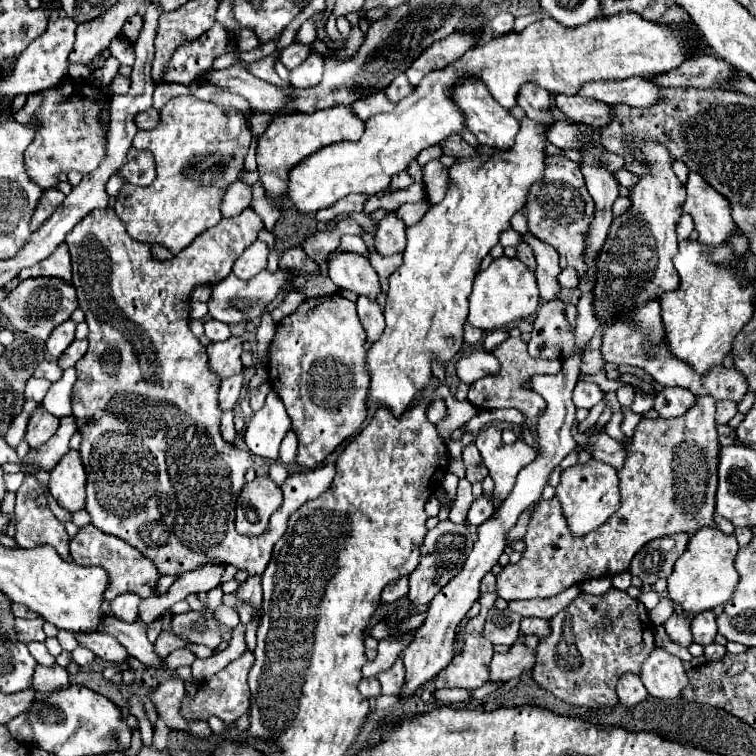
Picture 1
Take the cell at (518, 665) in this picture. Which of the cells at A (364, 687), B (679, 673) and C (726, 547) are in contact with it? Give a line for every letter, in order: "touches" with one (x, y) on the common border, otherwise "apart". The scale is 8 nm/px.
A: apart
B: apart
C: apart

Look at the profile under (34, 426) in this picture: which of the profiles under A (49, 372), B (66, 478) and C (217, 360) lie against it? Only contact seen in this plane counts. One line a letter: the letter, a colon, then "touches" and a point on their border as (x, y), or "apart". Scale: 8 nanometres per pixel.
A: apart
B: apart
C: apart

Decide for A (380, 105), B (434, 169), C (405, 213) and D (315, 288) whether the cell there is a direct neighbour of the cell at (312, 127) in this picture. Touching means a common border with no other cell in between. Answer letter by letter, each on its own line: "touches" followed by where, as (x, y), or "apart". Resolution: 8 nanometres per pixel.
A: touches (355, 114)
B: apart
C: apart
D: apart

